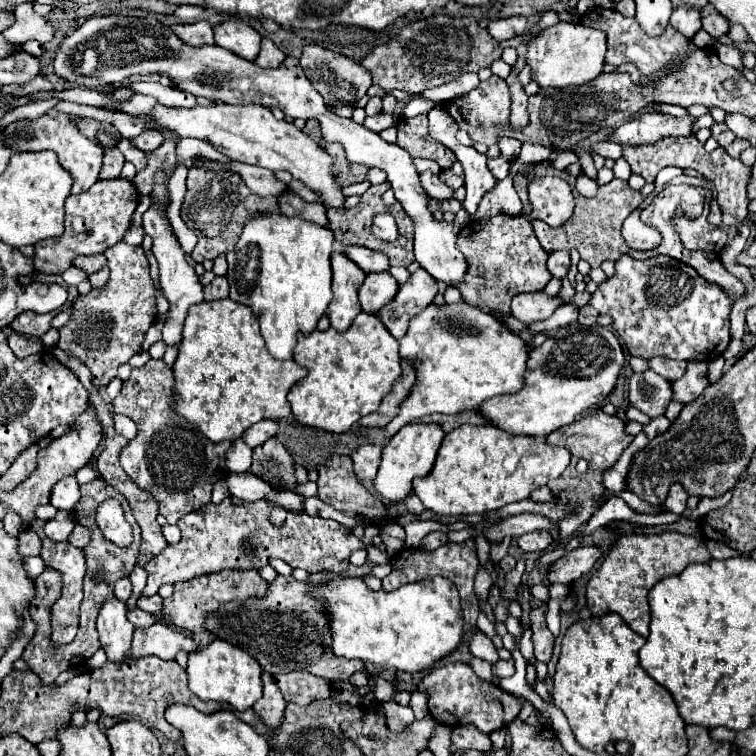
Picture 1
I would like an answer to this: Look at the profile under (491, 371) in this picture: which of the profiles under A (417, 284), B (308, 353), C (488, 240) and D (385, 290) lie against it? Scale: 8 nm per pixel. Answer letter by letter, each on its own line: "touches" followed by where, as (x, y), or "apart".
A: touches (411, 318)
B: touches (398, 349)
C: touches (482, 309)
D: apart

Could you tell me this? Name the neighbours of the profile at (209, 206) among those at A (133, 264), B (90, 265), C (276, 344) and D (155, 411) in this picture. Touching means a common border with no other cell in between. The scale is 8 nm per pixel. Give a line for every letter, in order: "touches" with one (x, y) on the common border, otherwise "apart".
A: apart
B: apart
C: touches (243, 226)
D: apart

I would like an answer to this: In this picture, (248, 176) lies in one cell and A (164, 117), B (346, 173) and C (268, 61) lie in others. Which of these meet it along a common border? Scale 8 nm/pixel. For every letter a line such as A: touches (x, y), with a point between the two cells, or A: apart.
A: touches (253, 165)
B: apart
C: apart

